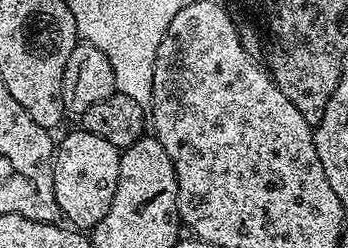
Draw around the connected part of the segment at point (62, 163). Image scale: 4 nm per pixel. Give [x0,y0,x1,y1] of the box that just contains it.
[53,130,121,230]

